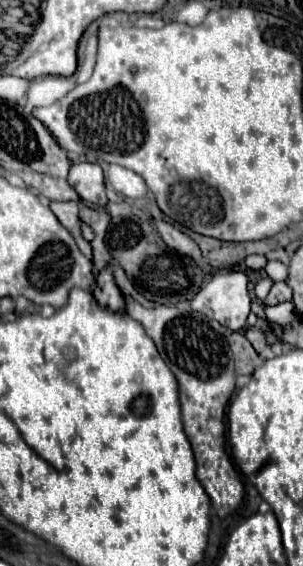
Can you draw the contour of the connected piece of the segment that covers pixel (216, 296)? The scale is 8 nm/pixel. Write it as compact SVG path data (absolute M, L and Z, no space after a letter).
M220 271L192 299L192 307L230 331L242 331L250 315L248 279L242 271Z

